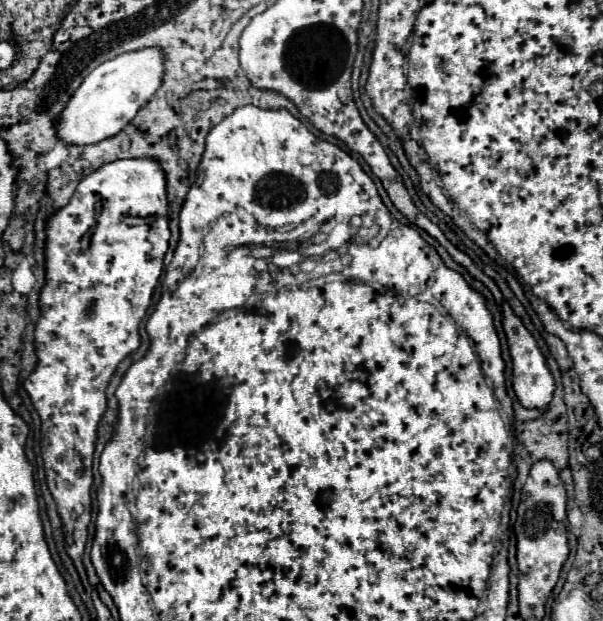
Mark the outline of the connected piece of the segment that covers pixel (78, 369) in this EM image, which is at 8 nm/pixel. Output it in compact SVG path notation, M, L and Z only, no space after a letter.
M131 158L131 160L115 160L111 164L101 166L99 170L95 170L93 174L89 174L87 178L83 178L71 198L71 202L61 208L57 214L53 214L53 218L49 218L47 222L47 248L45 248L45 286L41 288L41 298L39 298L39 306L41 306L41 318L37 322L35 328L35 346L37 346L37 368L35 372L25 380L25 390L29 392L33 406L37 408L39 416L41 416L41 434L45 434L43 442L41 442L41 450L43 450L43 462L45 462L45 474L47 474L47 486L57 502L57 512L61 516L63 522L63 532L65 532L65 544L67 544L67 554L73 558L75 568L79 574L81 583L88 594L94 591L94 587L89 583L88 577L82 562L83 550L88 537L88 525L91 520L91 484L93 484L93 450L95 450L95 440L97 440L97 424L107 408L107 400L105 400L105 386L109 384L109 378L113 376L117 364L129 356L131 352L135 352L139 348L139 324L151 304L151 294L159 282L161 270L163 270L163 256L167 252L167 244L169 244L169 218L167 218L167 196L165 196L165 174L163 170L157 166L157 162L149 160L149 158Z

